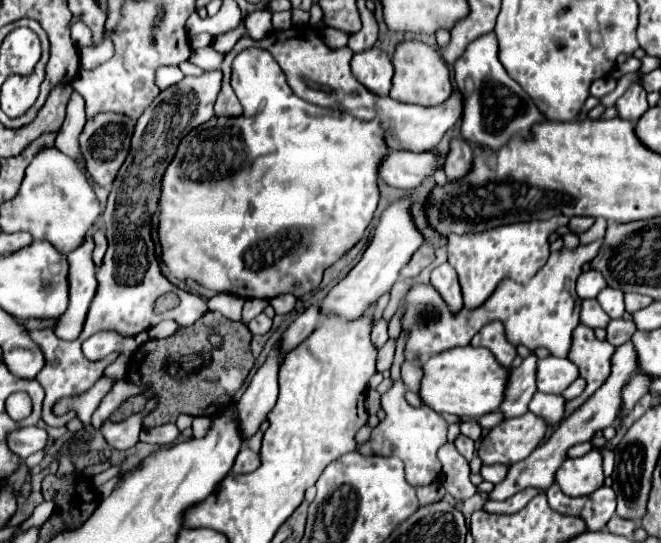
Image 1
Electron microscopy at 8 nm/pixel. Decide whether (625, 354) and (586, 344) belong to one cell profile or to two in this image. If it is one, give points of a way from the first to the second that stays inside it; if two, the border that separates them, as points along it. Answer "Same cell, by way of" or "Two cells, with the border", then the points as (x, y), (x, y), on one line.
Two cells, with the border (564, 421), (577, 408), (580, 408), (597, 391), (597, 388), (602, 387), (607, 381), (611, 371), (611, 358), (614, 356), (616, 347)

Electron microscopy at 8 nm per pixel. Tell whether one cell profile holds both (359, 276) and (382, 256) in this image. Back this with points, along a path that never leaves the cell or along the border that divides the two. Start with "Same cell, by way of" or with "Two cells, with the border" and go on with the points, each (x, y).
Same cell, by way of (371, 268)

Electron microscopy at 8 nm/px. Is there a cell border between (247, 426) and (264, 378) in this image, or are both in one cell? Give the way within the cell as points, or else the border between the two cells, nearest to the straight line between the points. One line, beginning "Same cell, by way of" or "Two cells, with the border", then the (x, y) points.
Same cell, by way of (257, 409)

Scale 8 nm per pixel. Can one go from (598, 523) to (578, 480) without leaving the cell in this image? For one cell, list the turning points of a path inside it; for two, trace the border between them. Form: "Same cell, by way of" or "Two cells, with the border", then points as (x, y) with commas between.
Two cells, with the border (554, 483), (557, 483), (559, 488), (570, 497), (586, 496), (604, 486)

